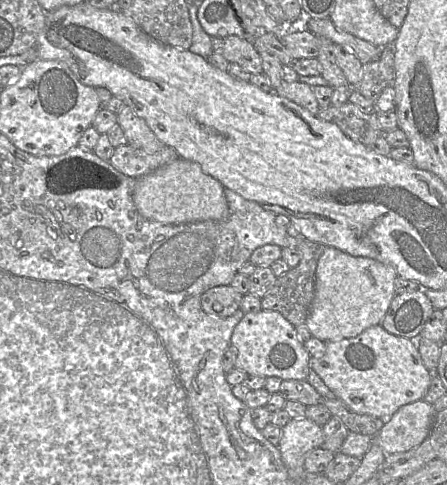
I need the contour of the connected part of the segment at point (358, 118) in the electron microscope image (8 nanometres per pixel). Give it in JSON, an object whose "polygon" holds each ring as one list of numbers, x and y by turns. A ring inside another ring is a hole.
{"polygon":[[346,102,341,106,329,106,320,109,316,117,335,124,346,136,365,146,370,146,379,136,383,135,377,113,364,113,351,102]]}

